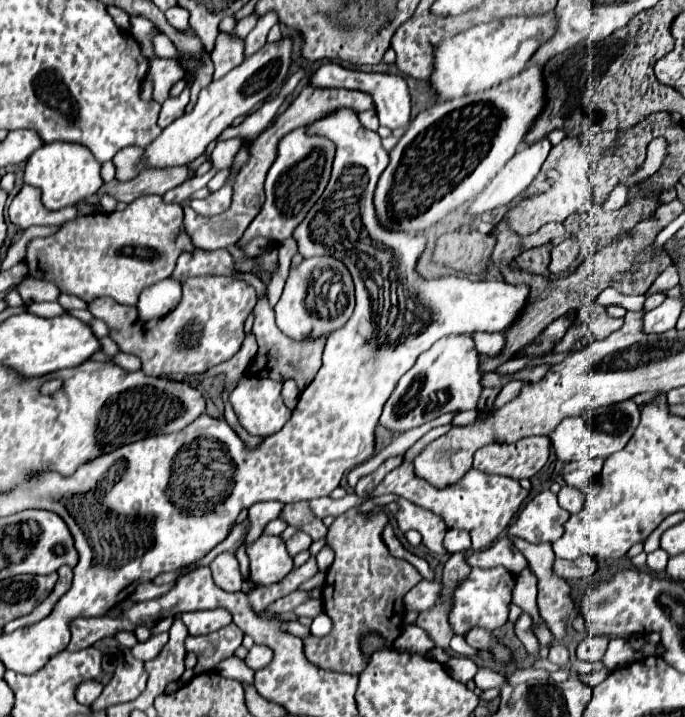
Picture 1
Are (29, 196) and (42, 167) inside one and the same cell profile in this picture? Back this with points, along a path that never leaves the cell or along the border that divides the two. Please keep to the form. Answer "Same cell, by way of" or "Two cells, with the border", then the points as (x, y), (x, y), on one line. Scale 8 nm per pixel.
Two cells, with the border (25, 184), (41, 189), (42, 201), (45, 206), (48, 206), (48, 209), (58, 210), (64, 207), (76, 206)

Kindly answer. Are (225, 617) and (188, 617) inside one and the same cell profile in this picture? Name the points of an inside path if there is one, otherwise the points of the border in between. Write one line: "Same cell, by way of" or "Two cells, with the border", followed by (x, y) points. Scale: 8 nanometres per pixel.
Same cell, by way of (206, 616)

